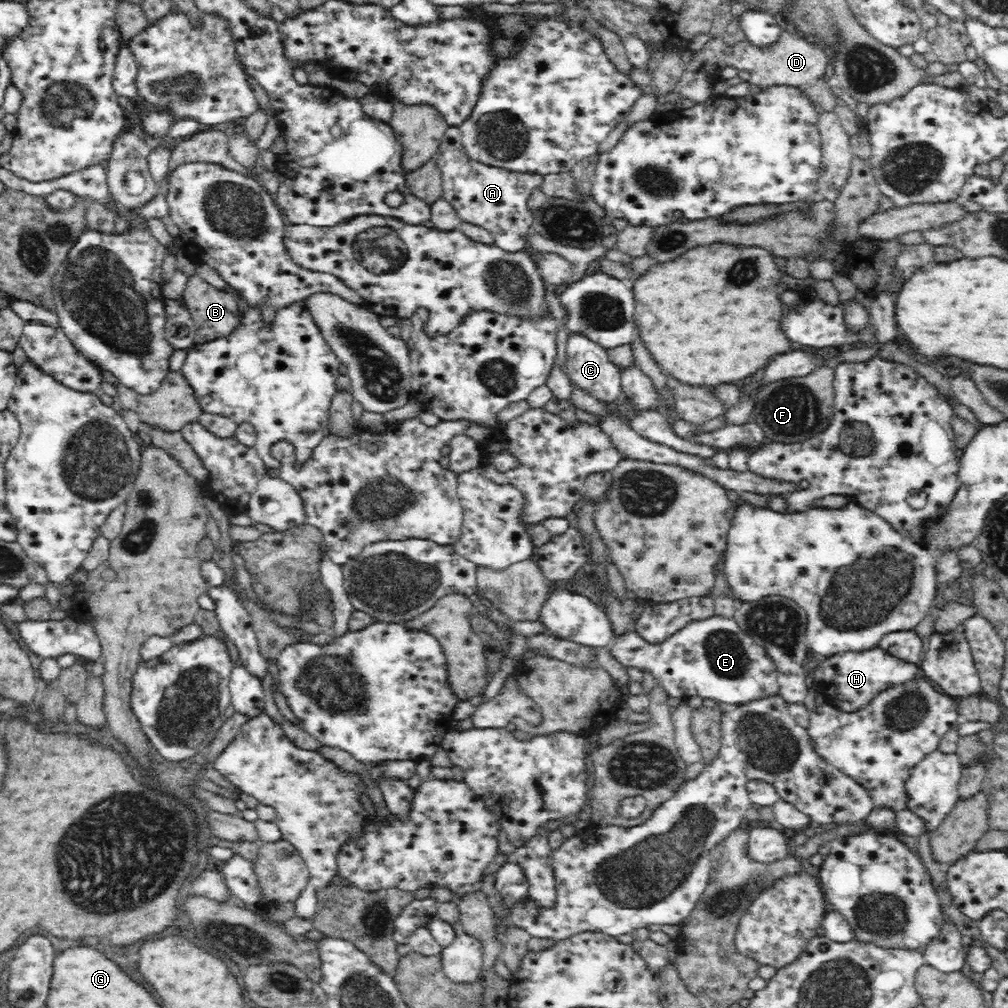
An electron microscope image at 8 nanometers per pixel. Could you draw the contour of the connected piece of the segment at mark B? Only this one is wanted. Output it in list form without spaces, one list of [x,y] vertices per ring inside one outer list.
[[[195,277],[188,279],[182,298],[197,326],[196,343],[216,340],[234,332],[237,306],[231,293]]]

